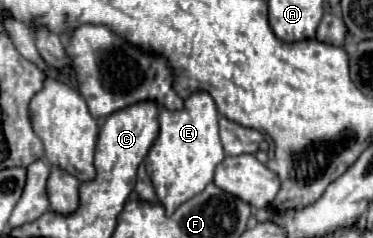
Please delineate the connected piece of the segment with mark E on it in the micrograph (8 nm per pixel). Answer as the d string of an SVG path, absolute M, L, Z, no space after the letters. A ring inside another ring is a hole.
M192 92L182 110L162 110L158 114L158 136L144 160L146 172L154 184L156 196L172 216L174 210L200 194L214 178L214 168L224 160L224 148L218 136L218 110L208 92Z

